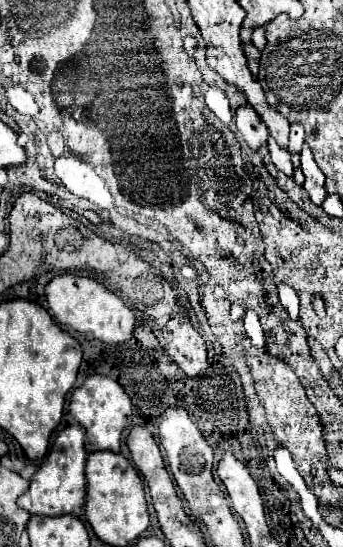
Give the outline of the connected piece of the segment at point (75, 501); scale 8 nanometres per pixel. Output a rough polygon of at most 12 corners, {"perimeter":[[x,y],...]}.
{"perimeter":[[84,429],[54,437],[18,505],[58,517],[86,497]]}

